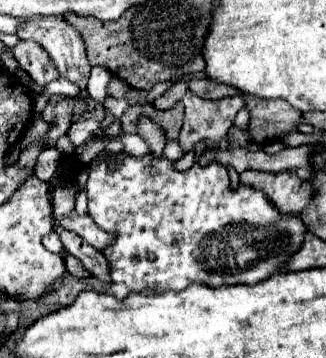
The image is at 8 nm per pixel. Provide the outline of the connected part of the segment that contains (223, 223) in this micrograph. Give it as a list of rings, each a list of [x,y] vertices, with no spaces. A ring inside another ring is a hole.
[[[100,151],[92,161],[84,163],[76,157],[76,153],[72,153],[72,157],[66,159],[68,163],[68,171],[66,175],[62,175],[66,183],[74,185],[76,177],[80,173],[88,173],[88,181],[86,181],[86,197],[88,197],[88,215],[96,221],[98,227],[102,227],[106,233],[116,235],[114,243],[108,245],[106,249],[102,249],[104,257],[108,259],[108,267],[110,267],[110,283],[126,283],[128,291],[158,291],[158,293],[166,293],[166,291],[182,291],[192,283],[202,283],[208,287],[220,287],[220,285],[236,285],[236,283],[248,283],[248,285],[256,285],[268,277],[272,277],[274,273],[278,273],[282,269],[282,265],[286,265],[294,253],[300,251],[304,237],[310,233],[308,225],[304,225],[304,221],[300,219],[300,215],[296,213],[280,213],[280,209],[276,209],[276,205],[272,205],[272,201],[268,201],[268,197],[264,197],[264,193],[260,193],[260,189],[252,189],[252,185],[244,185],[238,183],[236,189],[230,187],[230,179],[226,169],[218,163],[218,161],[210,161],[208,165],[200,165],[194,163],[190,169],[186,171],[178,171],[174,165],[176,161],[170,161],[166,157],[152,157],[152,155],[142,155],[142,157],[132,157],[126,151],[118,151],[108,155],[106,151]]]

